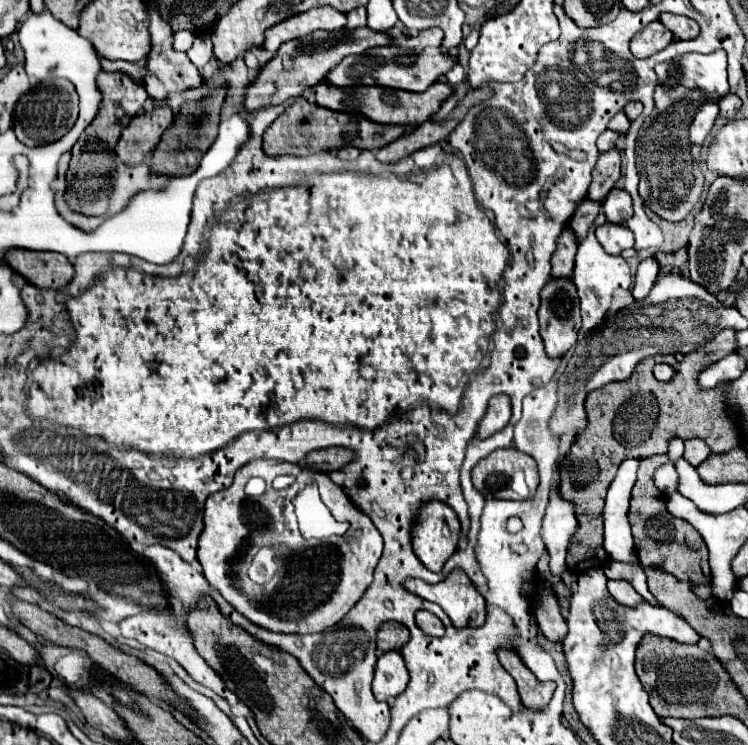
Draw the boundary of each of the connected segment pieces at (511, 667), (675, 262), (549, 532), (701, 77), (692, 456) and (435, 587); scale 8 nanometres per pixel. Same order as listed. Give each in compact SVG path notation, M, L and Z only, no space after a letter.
M502 652L502 666L514 676L522 704L526 708L544 710L548 706L556 688L554 682L536 680L536 676L532 676L532 672L522 664L522 660L514 652Z
M680 248L676 252L656 252L654 256L660 262L660 270L682 270L684 262L688 260L688 250Z
M556 482L542 520L542 540L550 555L549 568L553 576L561 577L568 569L566 550L576 532L578 532L578 520L574 514L574 502L562 498L560 484Z
M688 52L678 60L656 64L656 74L656 106L652 114L644 120L636 142L640 196L644 204L660 218L678 222L692 212L704 186L704 176L700 172L700 150L720 112L718 102L730 92L726 74L726 52Z
M688 440L688 442L686 442L686 452L684 452L684 456L688 458L690 464L698 466L708 454L710 454L710 450L708 450L708 446L706 446L702 440Z
M456 568L438 584L406 580L406 590L444 608L456 628L482 626L486 620L486 600L480 596L468 574Z

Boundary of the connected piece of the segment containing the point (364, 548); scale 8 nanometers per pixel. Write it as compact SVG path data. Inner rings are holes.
M252 460L236 472L230 488L220 490L206 500L204 532L198 540L198 560L204 568L204 576L238 612L248 616L248 620L252 620L254 624L272 632L310 634L324 632L326 628L334 626L370 586L372 572L380 556L382 536L378 534L370 516L356 508L350 502L348 494L326 474L318 474L312 468L302 468L298 464L278 460ZM278 474L292 474L296 482L284 490L276 490L272 488L272 480ZM252 476L266 480L266 492L262 496L244 494L244 486ZM310 482L320 482L322 500L326 500L326 506L330 508L330 512L334 512L334 518L350 522L350 532L346 536L334 536L330 540L314 542L306 540L298 532L298 524L294 524L292 498L294 494L298 494L298 488L304 488ZM352 532L354 536L350 536ZM260 548L272 548L276 552L278 570L266 584L256 584L248 576L248 566L256 550Z

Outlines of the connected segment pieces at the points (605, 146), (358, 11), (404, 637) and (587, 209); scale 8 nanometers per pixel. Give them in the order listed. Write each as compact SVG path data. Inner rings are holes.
M604 130L602 134L600 134L600 138L598 138L598 150L600 152L606 152L606 150L610 150L614 144L616 144L616 140L618 140L618 132L612 132L612 130Z
M354 8L350 14L346 14L348 22L346 22L346 28L354 30L354 28L362 28L366 26L366 8Z
M386 622L380 626L378 630L378 650L386 652L386 650L400 650L410 638L410 632L406 626L396 624L396 622Z
M588 198L582 200L582 204L578 204L576 212L574 212L572 218L570 218L570 226L572 226L572 230L576 232L578 242L588 234L588 228L592 226L592 222L594 222L594 218L598 216L600 208L602 208L602 202L588 200Z

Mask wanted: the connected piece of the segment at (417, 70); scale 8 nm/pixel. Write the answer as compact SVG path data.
M440 28L422 30L418 36L398 36L392 38L392 44L376 46L366 50L362 56L348 56L338 64L338 68L330 70L326 76L328 84L334 86L358 86L358 84L378 84L396 90L410 90L410 92L424 92L430 84L434 84L440 76L444 76L456 62L456 56L450 56L442 48L444 32Z

